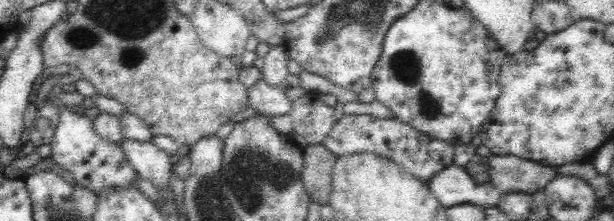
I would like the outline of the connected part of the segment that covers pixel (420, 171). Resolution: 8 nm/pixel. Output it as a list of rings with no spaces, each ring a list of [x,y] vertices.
[[[367,114],[341,116],[322,145],[336,157],[347,157],[355,153],[375,153],[380,157],[387,157],[387,160],[399,164],[424,184],[435,173],[443,171],[454,162],[454,147],[448,142],[421,133],[397,118],[383,119]]]

